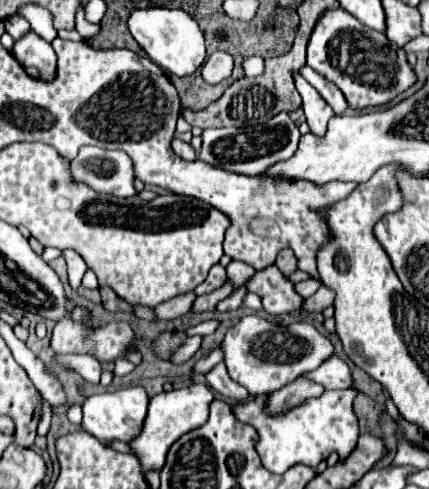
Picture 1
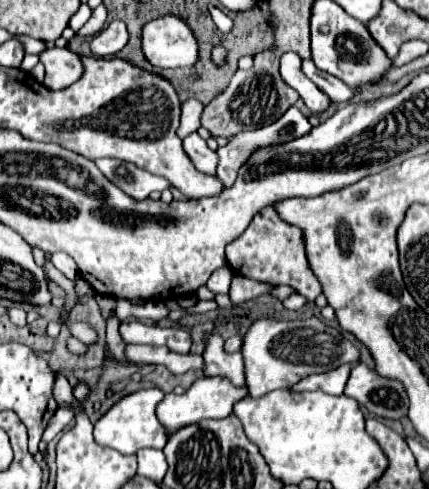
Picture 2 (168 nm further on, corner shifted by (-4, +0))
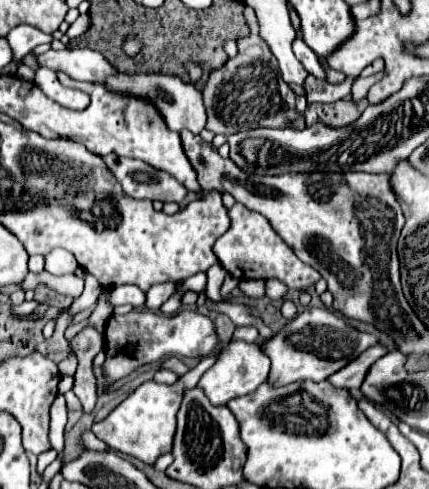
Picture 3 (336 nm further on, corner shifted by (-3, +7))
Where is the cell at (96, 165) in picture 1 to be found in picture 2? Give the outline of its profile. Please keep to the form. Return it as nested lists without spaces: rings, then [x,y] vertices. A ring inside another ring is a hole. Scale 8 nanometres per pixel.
[[[98,158],[96,166],[112,184],[116,184],[122,192],[126,192],[128,196],[132,196],[136,200],[148,198],[150,192],[162,192],[162,190],[170,188],[170,182],[166,178],[154,176],[124,160]]]

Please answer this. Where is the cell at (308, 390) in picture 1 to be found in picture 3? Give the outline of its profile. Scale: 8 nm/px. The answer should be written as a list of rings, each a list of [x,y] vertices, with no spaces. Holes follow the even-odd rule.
[[[375,345],[371,349],[367,349],[365,353],[361,353],[355,361],[351,361],[347,367],[343,367],[341,371],[335,373],[335,377],[331,375],[329,383],[333,383],[335,387],[343,387],[343,389],[359,389],[363,383],[363,377],[367,375],[367,369],[387,353],[387,349],[383,345]]]

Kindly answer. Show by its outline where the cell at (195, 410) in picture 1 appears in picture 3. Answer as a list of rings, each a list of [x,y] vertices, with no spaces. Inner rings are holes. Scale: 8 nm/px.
[[[229,341],[221,353],[217,363],[201,377],[199,387],[205,391],[207,399],[213,405],[225,405],[229,399],[247,395],[255,391],[269,377],[269,357],[263,353],[263,343],[245,343],[245,341]]]

